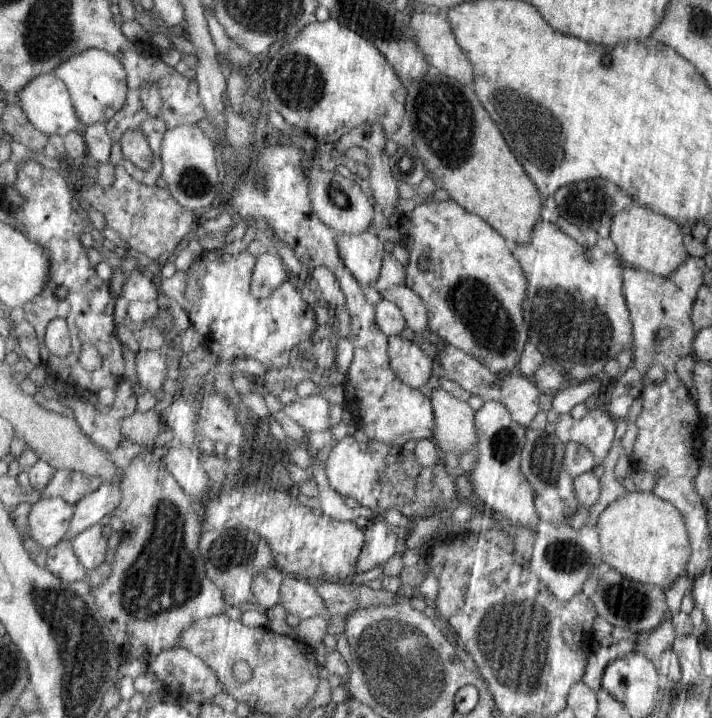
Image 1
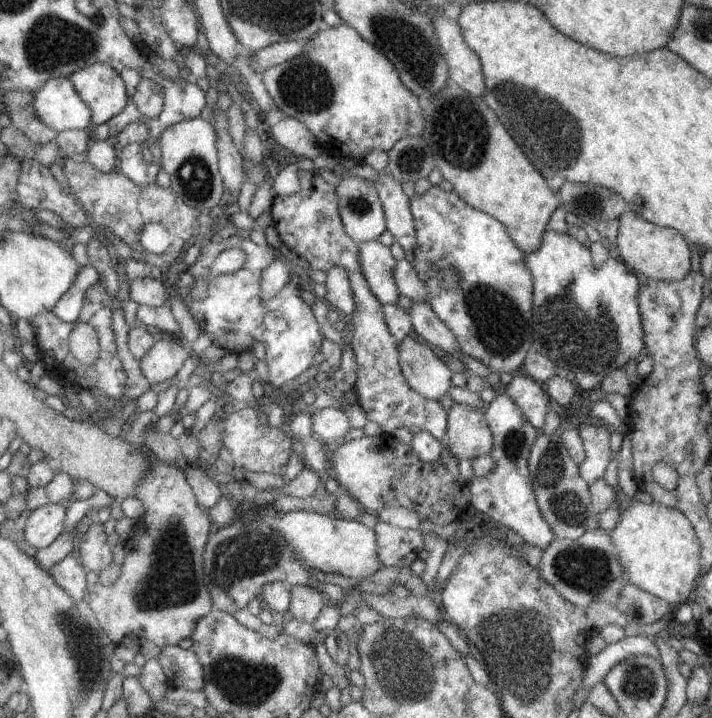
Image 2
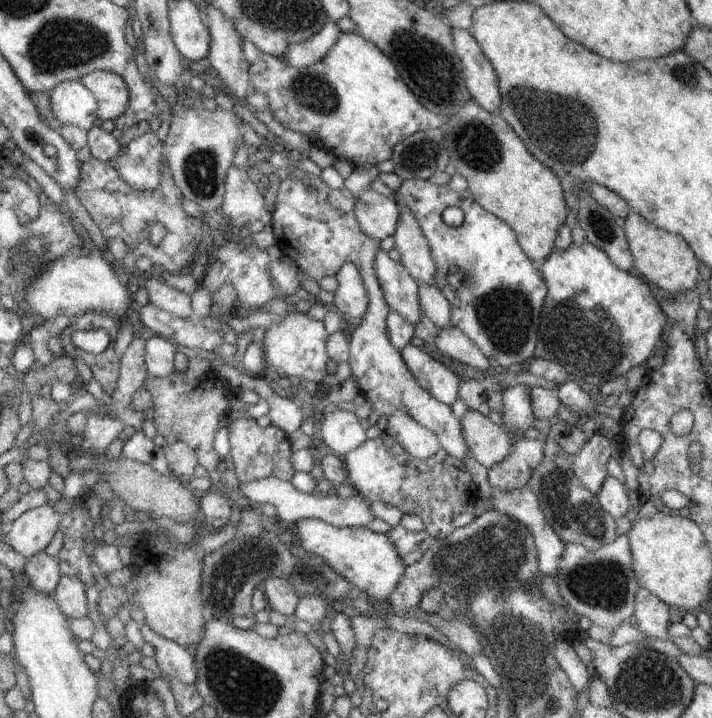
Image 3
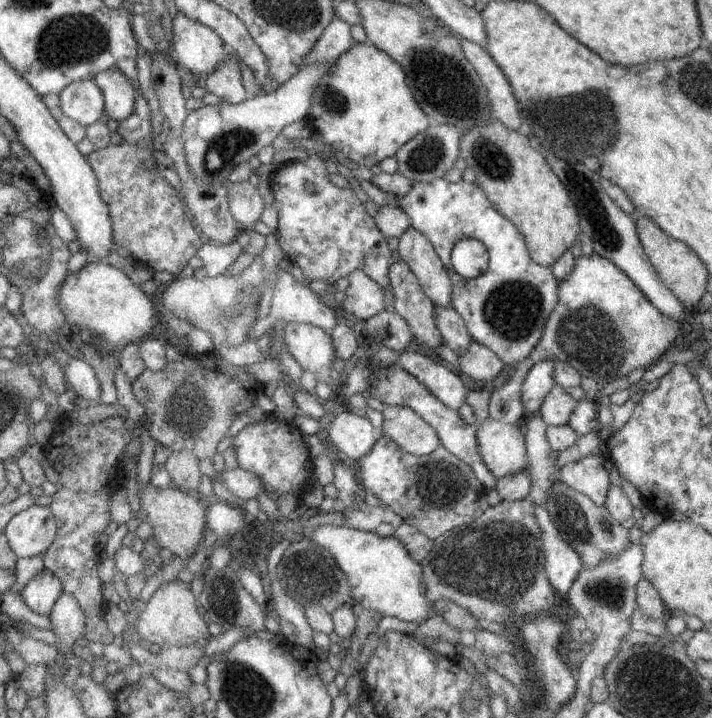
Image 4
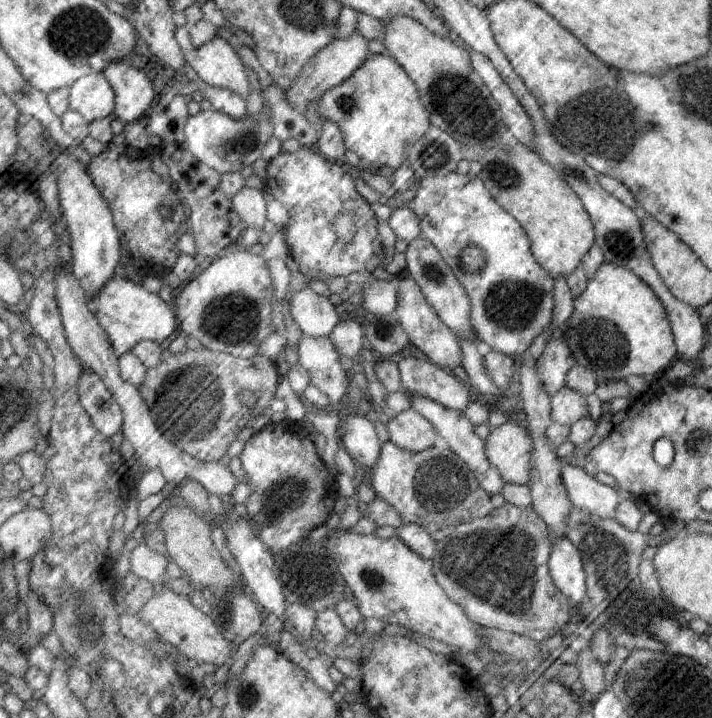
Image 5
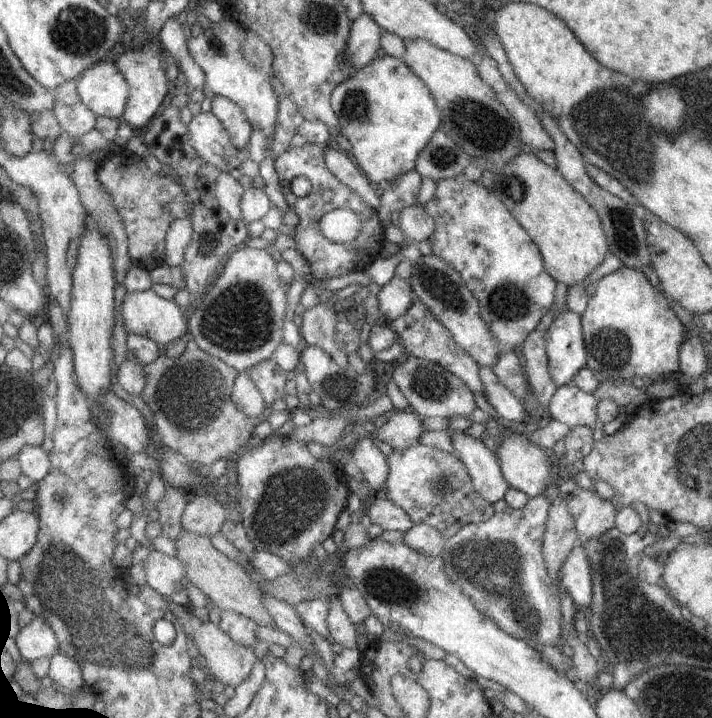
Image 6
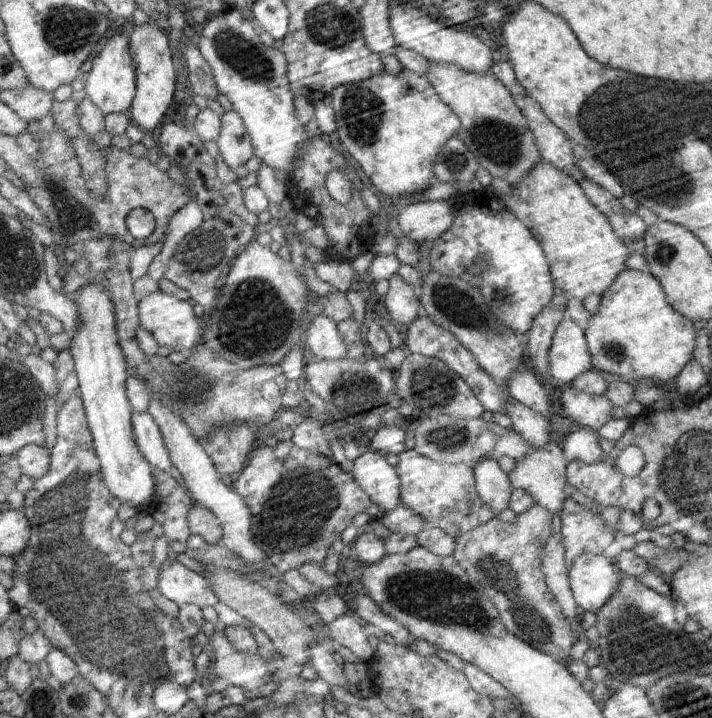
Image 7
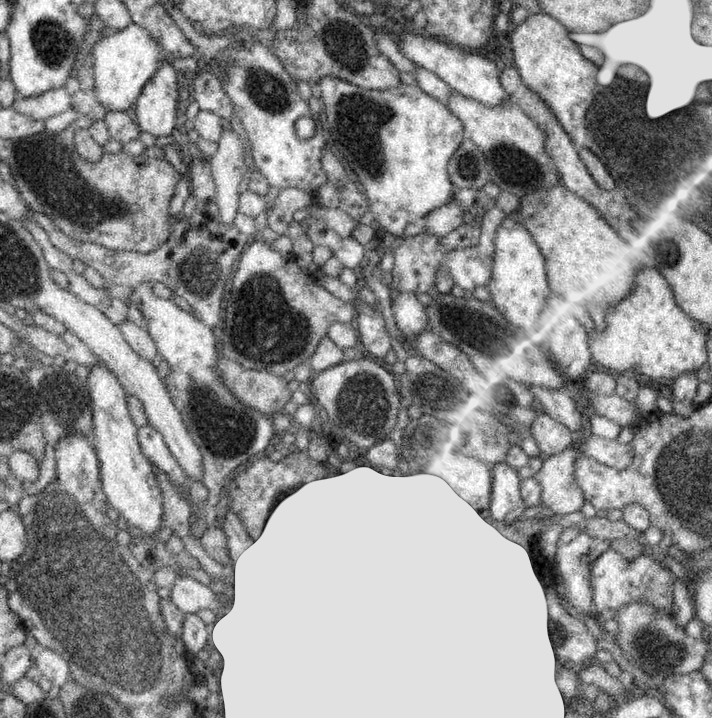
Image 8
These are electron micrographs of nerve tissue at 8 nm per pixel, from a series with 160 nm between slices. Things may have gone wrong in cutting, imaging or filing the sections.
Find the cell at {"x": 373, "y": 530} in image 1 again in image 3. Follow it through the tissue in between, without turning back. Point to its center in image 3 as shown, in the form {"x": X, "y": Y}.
{"x": 410, "y": 547}

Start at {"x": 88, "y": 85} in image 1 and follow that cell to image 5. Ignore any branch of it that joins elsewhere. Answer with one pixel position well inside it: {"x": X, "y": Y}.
{"x": 133, "y": 95}

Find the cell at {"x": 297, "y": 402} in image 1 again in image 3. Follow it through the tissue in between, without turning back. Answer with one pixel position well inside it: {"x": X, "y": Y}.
{"x": 341, "y": 431}

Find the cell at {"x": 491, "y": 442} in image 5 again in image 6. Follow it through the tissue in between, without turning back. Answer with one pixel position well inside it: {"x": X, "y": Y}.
{"x": 525, "y": 466}

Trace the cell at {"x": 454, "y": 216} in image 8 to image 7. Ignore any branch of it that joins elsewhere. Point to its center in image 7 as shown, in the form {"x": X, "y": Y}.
{"x": 424, "y": 222}

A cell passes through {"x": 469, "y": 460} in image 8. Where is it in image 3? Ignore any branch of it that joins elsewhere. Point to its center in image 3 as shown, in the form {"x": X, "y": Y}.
{"x": 439, "y": 490}

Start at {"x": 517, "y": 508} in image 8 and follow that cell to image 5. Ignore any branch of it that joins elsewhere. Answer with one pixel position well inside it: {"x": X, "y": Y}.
{"x": 450, "y": 424}

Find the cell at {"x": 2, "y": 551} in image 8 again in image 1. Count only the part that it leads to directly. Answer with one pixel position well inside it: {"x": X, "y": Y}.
{"x": 48, "y": 522}

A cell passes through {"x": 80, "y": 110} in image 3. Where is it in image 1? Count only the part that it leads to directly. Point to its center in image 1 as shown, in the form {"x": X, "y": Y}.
{"x": 46, "y": 102}

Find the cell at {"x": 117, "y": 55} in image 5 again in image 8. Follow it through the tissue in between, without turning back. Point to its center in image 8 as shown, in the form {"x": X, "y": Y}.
{"x": 45, "y": 30}

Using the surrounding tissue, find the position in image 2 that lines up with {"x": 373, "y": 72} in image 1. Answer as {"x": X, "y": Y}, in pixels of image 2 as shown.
{"x": 373, "y": 72}

